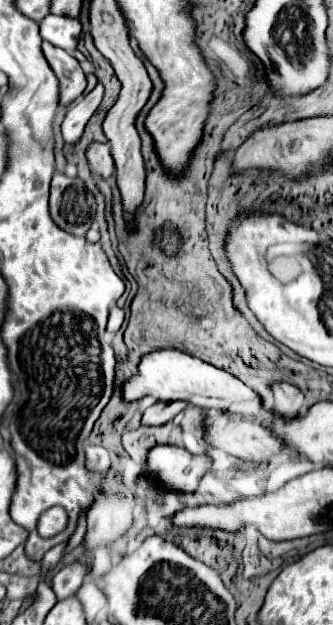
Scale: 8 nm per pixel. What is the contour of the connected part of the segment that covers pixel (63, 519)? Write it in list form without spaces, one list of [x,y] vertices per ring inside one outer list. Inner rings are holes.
[[[52,507],[50,511],[46,511],[40,517],[38,531],[40,531],[40,535],[44,539],[48,539],[48,537],[54,537],[60,531],[64,531],[66,529],[66,523],[68,523],[68,513],[62,507]]]

